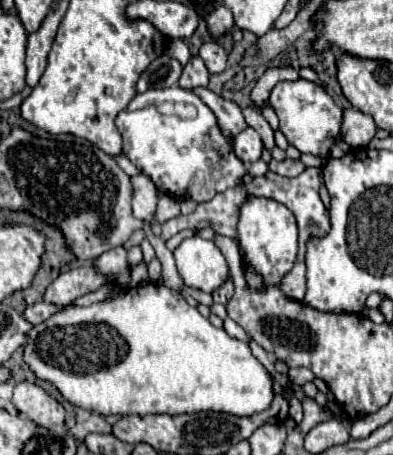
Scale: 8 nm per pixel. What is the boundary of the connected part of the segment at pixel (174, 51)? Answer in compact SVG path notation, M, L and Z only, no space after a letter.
M171 40L169 42L169 48L167 48L167 54L171 56L171 58L175 58L175 60L179 60L183 66L189 62L189 58L191 58L191 52L189 52L189 48L183 44L183 40Z

